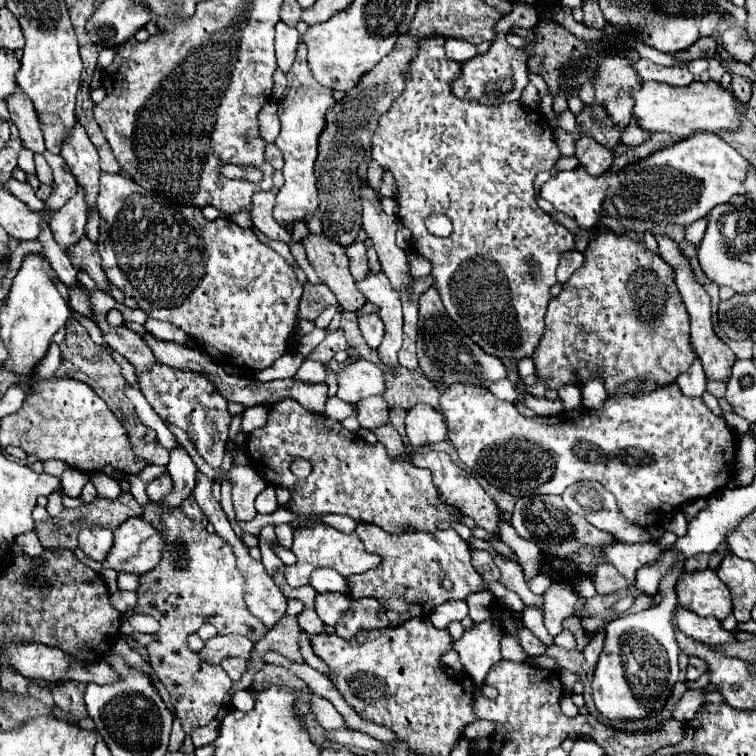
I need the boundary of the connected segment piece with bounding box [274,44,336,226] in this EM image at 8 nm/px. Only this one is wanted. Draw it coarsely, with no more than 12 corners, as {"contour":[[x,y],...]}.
{"contour":[[300,44],[278,100],[284,178],[280,226],[318,210],[314,162],[332,90]]}

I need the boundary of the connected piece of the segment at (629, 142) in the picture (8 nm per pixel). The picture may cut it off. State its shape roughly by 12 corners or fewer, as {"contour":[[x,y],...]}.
{"contour":[[632,120],[622,134],[622,142],[630,148],[644,144],[650,132]]}

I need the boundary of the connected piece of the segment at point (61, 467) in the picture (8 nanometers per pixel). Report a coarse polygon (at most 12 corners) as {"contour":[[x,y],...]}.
{"contour":[[46,460],[44,472],[62,476],[68,466],[62,460]]}

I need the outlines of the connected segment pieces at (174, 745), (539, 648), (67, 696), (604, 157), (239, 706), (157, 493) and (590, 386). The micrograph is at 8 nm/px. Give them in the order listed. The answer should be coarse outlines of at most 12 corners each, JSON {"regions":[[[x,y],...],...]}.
{"regions":[[[174,718],[168,752],[180,750],[184,742],[184,730],[180,720]],[[528,628],[518,640],[528,656],[540,656],[546,646]],[[64,682],[52,688],[60,710],[88,718],[86,684]],[[588,136],[576,140],[576,158],[592,176],[606,174],[614,154]],[[248,690],[236,692],[230,704],[240,712],[250,712],[254,698]],[[168,474],[148,482],[146,492],[152,502],[162,500],[172,490]],[[588,380],[582,384],[582,406],[598,410],[608,392],[604,380]]]}

